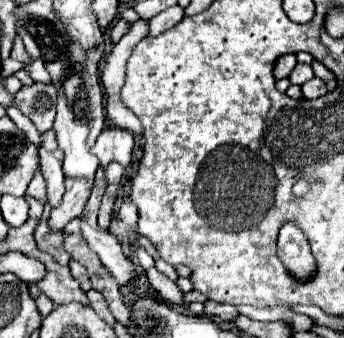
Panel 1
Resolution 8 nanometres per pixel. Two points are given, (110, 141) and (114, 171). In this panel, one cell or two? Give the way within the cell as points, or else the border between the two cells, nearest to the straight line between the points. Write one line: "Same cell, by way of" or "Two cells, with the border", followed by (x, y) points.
Two cells, with the border (104, 167), (107, 167), (110, 163), (118, 162), (119, 164), (121, 164), (121, 166), (124, 166), (126, 169)

